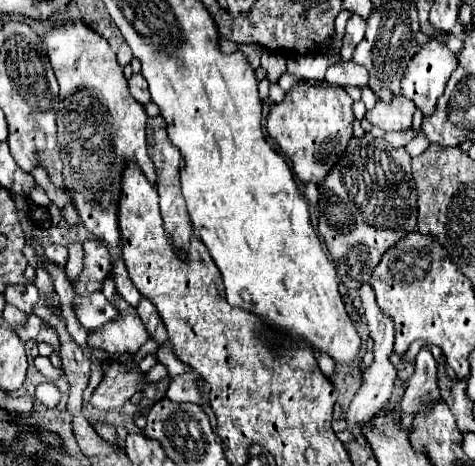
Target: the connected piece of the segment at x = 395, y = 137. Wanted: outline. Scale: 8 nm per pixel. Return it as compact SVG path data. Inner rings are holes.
M409 128L407 132L387 132L385 140L387 140L389 146L401 148L401 146L405 146L413 138L413 134L415 134L415 128Z

